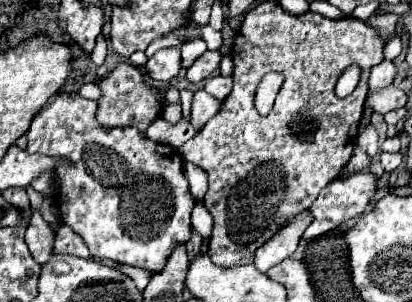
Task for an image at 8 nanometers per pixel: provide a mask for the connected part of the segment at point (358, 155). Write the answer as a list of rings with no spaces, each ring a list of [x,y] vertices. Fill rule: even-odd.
[[[356,147],[354,153],[352,153],[352,157],[350,157],[350,161],[346,163],[346,167],[342,167],[340,177],[346,177],[346,175],[362,171],[362,169],[368,169],[370,163],[372,163],[372,157],[368,153],[364,153],[360,147]]]

